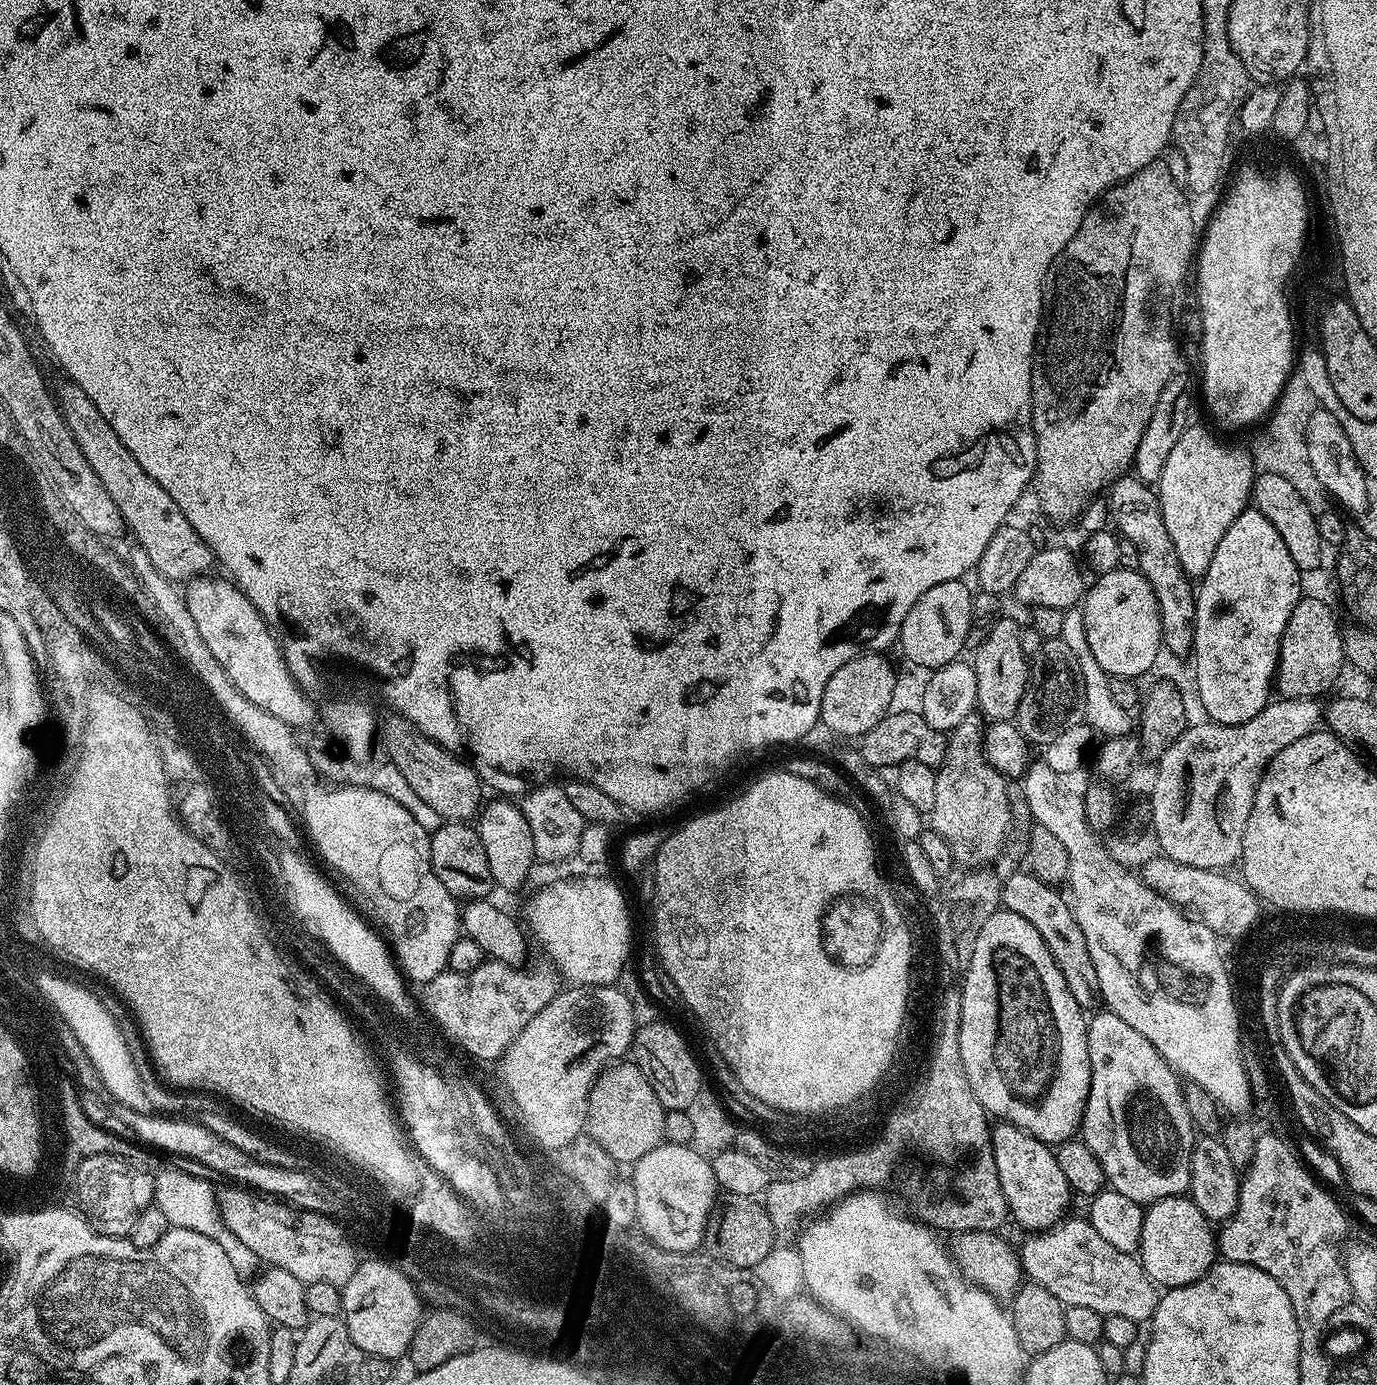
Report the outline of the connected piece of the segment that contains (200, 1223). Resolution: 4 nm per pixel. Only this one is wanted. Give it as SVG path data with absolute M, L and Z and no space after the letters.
M168 1172L168 1176L160 1178L159 1192L155 1195L154 1204L164 1214L170 1226L186 1226L187 1231L206 1234L208 1239L215 1240L216 1246L223 1250L224 1256L230 1258L232 1271L241 1274L252 1271L255 1273L258 1259L254 1253L246 1250L246 1246L242 1246L242 1242L238 1242L238 1238L234 1238L234 1234L230 1234L220 1216L217 1191L212 1187L213 1183L210 1180L188 1180L188 1176L180 1176L179 1172Z

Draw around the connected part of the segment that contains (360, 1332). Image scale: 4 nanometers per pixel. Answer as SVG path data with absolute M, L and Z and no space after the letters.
M364 1264L364 1268L354 1270L351 1275L352 1284L348 1284L348 1296L339 1293L338 1304L342 1311L342 1319L351 1337L355 1337L355 1345L360 1347L365 1357L377 1356L389 1362L407 1357L408 1348L412 1345L414 1334L418 1330L416 1323L418 1310L416 1296L412 1296L412 1288L404 1284L404 1276L396 1276L392 1268L384 1268L384 1264Z

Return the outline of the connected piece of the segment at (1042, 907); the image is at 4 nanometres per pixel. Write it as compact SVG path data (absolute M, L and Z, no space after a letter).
M1018 872L1010 878L1008 876L1003 881L1001 903L1007 911L1020 914L1022 918L1026 918L1038 930L1038 934L1041 934L1043 941L1046 942L1055 964L1062 970L1062 976L1070 988L1070 994L1074 995L1081 1008L1092 1010L1100 1002L1098 997L1100 987L1098 986L1094 962L1091 961L1087 954L1080 956L1080 958L1066 958L1059 952L1055 942L1072 942L1075 938L1077 941L1080 929L1077 926L1077 920L1073 916L1071 903L1065 897L1063 899L1061 894L1055 890L1057 889L1053 885L1041 881L1039 877L1031 872Z

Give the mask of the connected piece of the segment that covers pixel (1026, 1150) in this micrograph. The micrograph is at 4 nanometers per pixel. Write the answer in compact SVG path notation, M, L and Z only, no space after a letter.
M1000 1122L992 1130L992 1149L1002 1184L1003 1201L1009 1213L1012 1212L1015 1220L1028 1232L1055 1227L1069 1207L1072 1191L1067 1180L1056 1174L1055 1155L1050 1153L1049 1145L1018 1125Z

